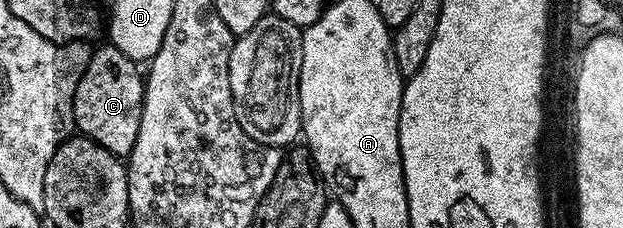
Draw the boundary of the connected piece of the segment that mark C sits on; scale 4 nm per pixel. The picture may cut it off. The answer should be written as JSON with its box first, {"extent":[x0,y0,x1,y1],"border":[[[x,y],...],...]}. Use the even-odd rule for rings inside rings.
{"extent":[75,44,144,156],"border":[[[104,44],[100,50],[91,50],[85,72],[75,89],[75,120],[78,133],[96,142],[116,156],[130,155],[141,128],[143,111],[144,75],[140,67],[125,52],[115,46]]]}

